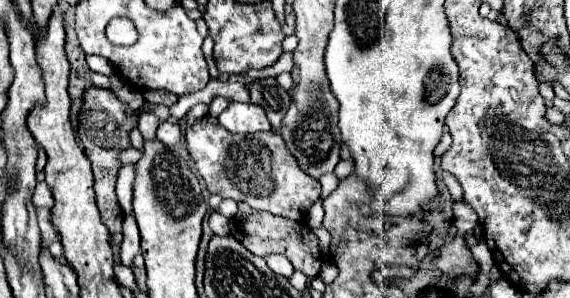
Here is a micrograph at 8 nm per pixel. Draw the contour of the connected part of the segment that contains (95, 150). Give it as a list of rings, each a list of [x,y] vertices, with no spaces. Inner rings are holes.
[[[89,87],[83,93],[83,105],[79,109],[79,139],[83,143],[85,155],[91,161],[93,167],[93,175],[95,175],[95,193],[97,193],[97,207],[101,213],[103,223],[107,225],[107,229],[111,233],[119,233],[121,231],[121,223],[123,223],[123,211],[117,203],[117,195],[115,195],[115,181],[117,181],[117,173],[119,173],[119,161],[117,161],[117,153],[121,151],[121,147],[131,145],[129,141],[129,131],[135,127],[137,123],[137,113],[135,115],[125,115],[125,105],[109,91],[109,89],[99,89],[99,87]]]

